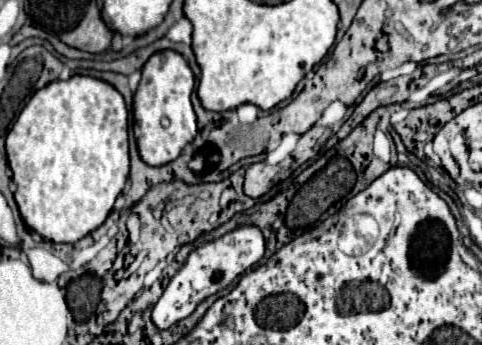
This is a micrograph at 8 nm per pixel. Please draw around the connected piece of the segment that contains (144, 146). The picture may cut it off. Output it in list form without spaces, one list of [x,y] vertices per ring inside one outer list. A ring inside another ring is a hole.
[[[174,50],[152,54],[142,68],[142,78],[134,94],[134,136],[140,158],[150,166],[162,166],[178,158],[188,142],[198,134],[196,114],[190,102],[194,90],[194,72]]]

